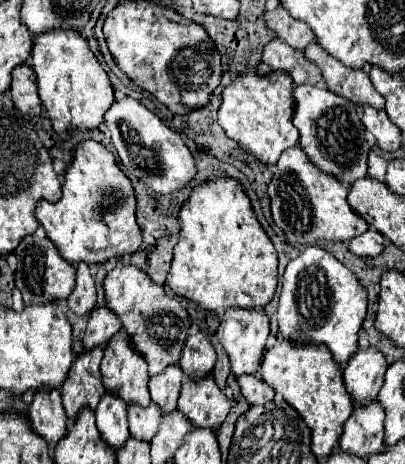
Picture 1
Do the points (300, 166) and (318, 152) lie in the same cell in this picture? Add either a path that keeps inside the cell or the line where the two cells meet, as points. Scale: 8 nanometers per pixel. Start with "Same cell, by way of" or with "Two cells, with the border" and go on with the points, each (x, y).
Two cells, with the border (298, 145), (301, 145), (303, 152), (308, 156), (309, 162), (313, 163), (313, 166), (316, 166), (321, 172), (334, 176), (348, 189)

